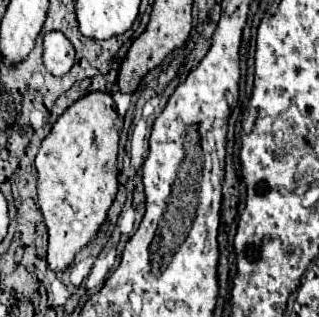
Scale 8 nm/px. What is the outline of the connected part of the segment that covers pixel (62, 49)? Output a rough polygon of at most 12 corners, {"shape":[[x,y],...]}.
{"shape":[[61,31],[43,45],[43,65],[51,75],[65,75],[75,51]]}

